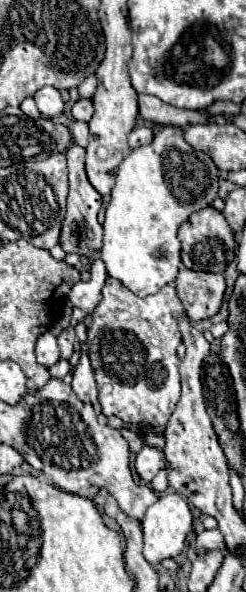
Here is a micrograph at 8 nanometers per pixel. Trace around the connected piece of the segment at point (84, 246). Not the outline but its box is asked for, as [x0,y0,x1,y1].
[59,145,103,257]

